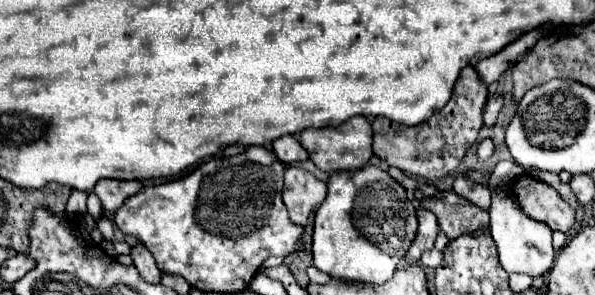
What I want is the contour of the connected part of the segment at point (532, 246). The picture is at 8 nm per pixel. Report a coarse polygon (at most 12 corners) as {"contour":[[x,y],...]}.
{"contour":[[515,162],[493,168],[491,238],[501,266],[543,276],[553,268],[551,230],[507,192]]}

